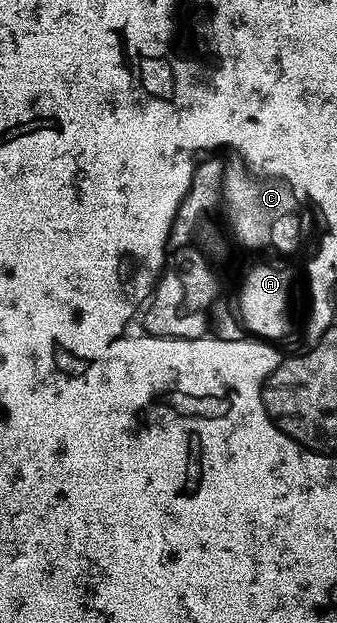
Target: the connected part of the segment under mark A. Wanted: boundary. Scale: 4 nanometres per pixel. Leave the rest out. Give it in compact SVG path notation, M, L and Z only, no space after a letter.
M265 243L269 251L253 251L249 247L249 255L245 259L253 259L253 263L241 263L241 271L233 271L245 287L223 287L225 299L237 299L237 303L224 303L223 311L237 311L237 323L245 323L249 331L253 331L253 344L260 347L273 347L277 351L281 347L283 327L301 327L301 307L311 307L305 303L305 287L311 287L311 275L305 275L305 259L293 255L293 251L276 251L273 243Z

